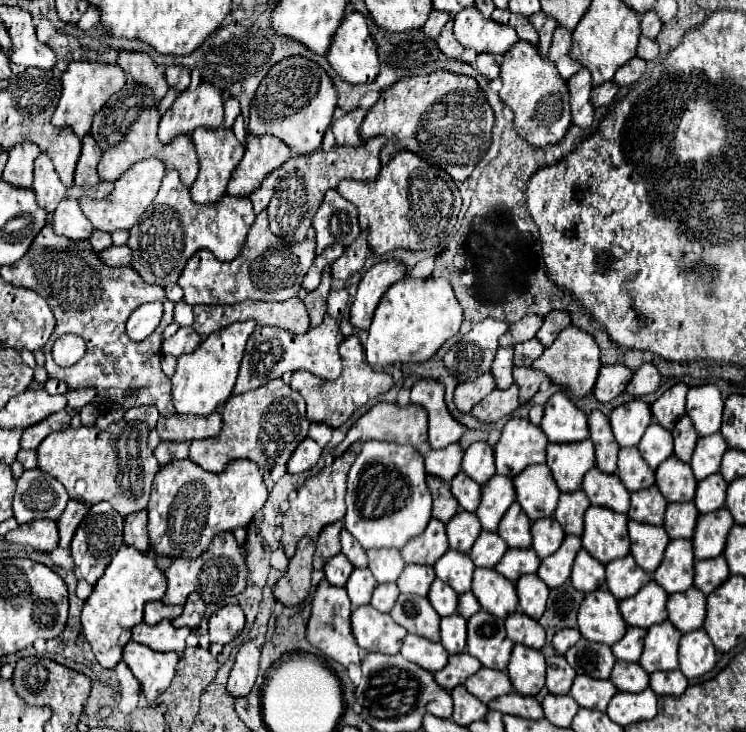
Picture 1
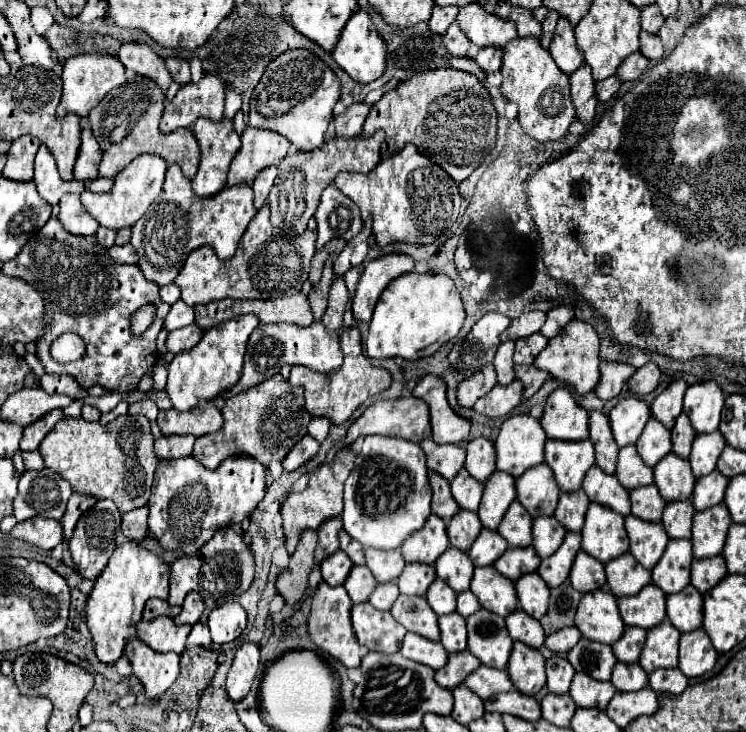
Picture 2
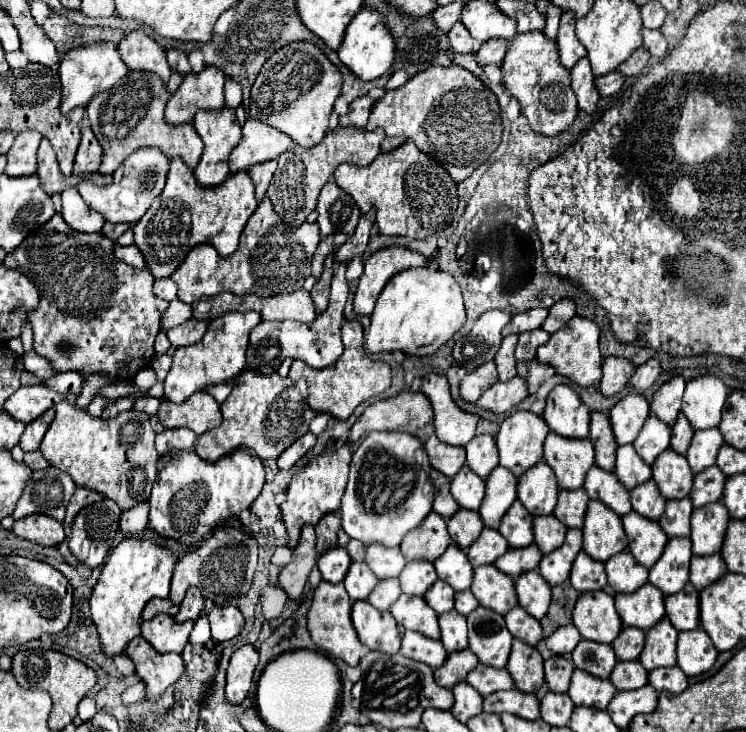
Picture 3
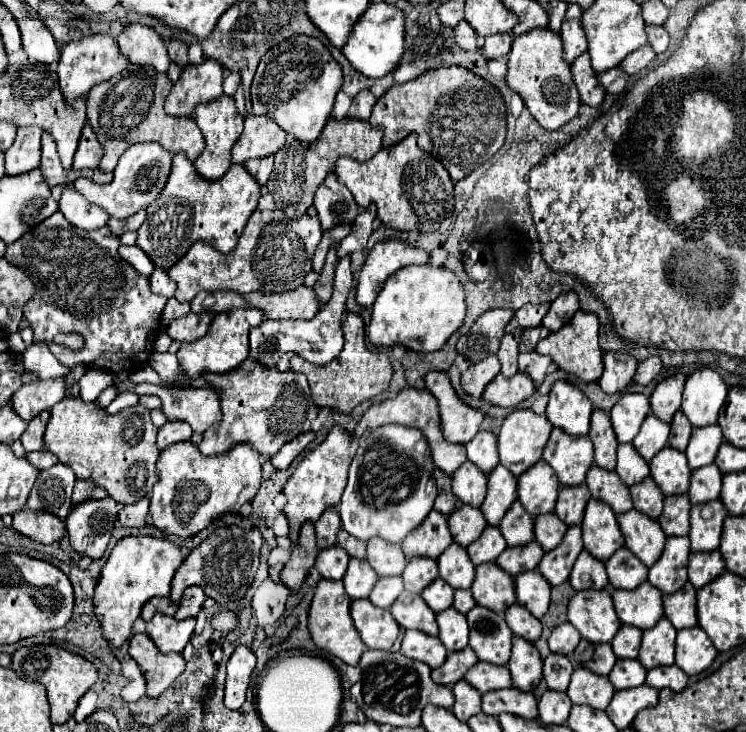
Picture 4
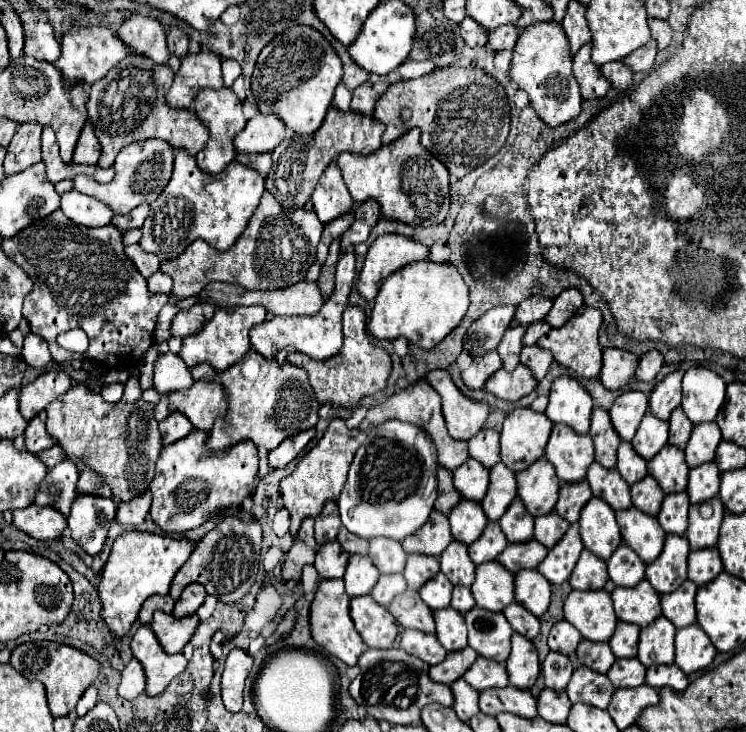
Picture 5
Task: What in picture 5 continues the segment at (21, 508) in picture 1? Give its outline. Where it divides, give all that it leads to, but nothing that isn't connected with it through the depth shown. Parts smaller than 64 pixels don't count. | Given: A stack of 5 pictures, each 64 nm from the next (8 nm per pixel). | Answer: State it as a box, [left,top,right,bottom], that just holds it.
[34,460,80,516]

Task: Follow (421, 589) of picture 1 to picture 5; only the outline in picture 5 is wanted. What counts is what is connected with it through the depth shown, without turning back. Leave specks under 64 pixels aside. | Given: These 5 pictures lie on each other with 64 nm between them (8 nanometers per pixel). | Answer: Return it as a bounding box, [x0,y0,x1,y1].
[404,554,440,590]

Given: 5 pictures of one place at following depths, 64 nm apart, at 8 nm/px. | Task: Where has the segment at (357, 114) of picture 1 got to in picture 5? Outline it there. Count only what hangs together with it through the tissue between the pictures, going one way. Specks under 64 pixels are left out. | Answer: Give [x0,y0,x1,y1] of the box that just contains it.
[350,82,380,114]

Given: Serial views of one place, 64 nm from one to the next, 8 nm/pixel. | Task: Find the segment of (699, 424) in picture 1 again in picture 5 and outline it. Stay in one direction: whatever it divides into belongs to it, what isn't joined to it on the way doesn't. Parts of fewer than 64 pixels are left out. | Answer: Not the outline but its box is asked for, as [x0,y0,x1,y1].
[682,368,726,424]

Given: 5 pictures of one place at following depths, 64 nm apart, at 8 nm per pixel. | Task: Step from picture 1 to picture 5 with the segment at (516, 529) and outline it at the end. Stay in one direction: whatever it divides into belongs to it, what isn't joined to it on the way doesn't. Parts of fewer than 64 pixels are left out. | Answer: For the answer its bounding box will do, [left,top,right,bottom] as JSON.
[498,496,534,542]

